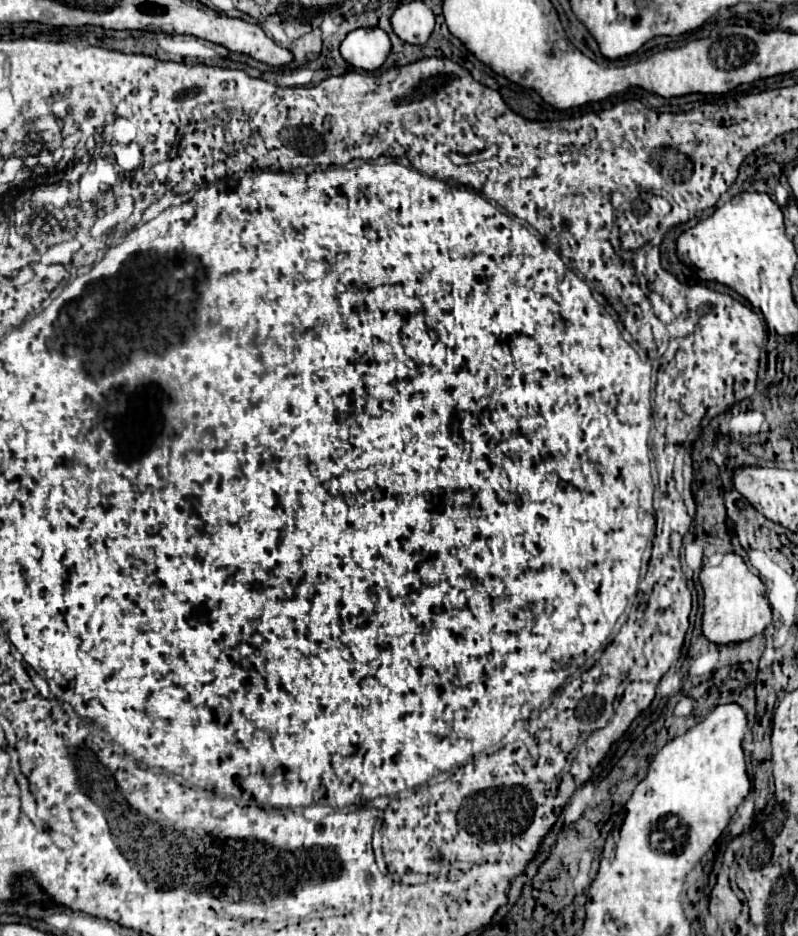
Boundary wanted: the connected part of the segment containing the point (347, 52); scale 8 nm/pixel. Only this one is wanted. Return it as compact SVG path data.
M362 27L346 35L340 45L342 57L356 69L376 71L388 57L392 49L390 37L380 27Z

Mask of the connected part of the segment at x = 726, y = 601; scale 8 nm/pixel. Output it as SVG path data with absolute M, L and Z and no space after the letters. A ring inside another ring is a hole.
M726 553L720 565L704 565L700 571L700 583L704 587L702 633L708 641L720 645L746 641L754 635L760 635L772 623L772 611L766 599L766 585L746 567L740 555Z

